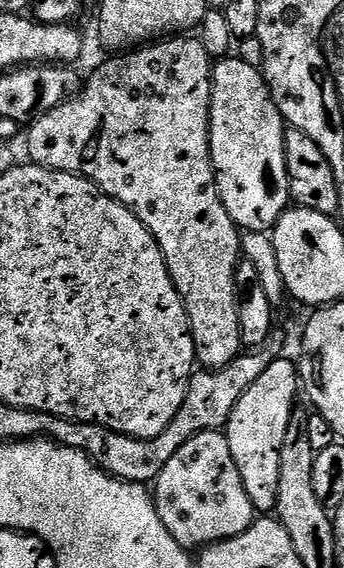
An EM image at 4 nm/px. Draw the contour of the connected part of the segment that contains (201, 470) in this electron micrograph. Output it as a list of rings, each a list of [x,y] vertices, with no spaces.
[[[205,431],[192,437],[192,441],[164,465],[160,477],[152,484],[152,494],[164,529],[187,549],[205,549],[211,543],[240,537],[256,518],[248,489],[244,489],[244,481],[240,481],[240,469],[236,469],[236,461],[232,461],[232,449],[228,449],[222,431]]]

